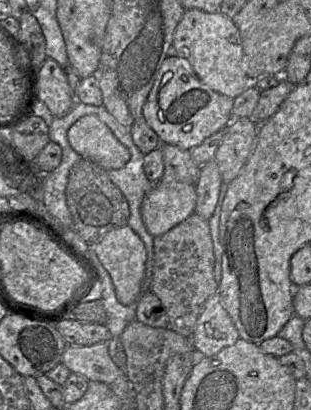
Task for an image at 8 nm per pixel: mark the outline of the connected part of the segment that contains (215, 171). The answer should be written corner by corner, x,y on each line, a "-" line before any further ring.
214,159
201,166
200,176
195,184
197,201
194,213
206,220
210,219
216,208
222,183
218,164

